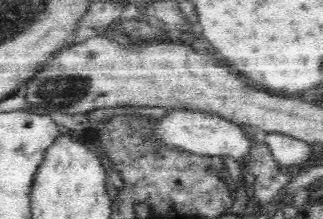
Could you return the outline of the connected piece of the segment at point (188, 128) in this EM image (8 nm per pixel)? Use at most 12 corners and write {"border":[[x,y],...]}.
{"border":[[167,108],[154,139],[201,156],[248,157],[253,137],[199,110]]}

